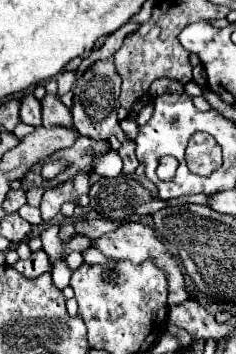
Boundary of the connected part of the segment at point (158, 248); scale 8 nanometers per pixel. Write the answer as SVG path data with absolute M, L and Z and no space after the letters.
M126 223L124 227L112 231L112 233L106 233L102 235L100 239L96 239L94 247L98 247L104 255L108 257L114 257L114 259L128 259L132 261L134 265L142 265L146 259L152 257L154 263L158 263L158 267L166 273L166 279L170 281L170 297L168 297L168 303L170 305L176 305L176 303L182 303L188 299L188 291L184 289L184 277L182 277L182 271L178 267L178 261L174 259L174 255L164 247L164 243L156 237L154 229L148 227L148 225L142 225L142 223Z

